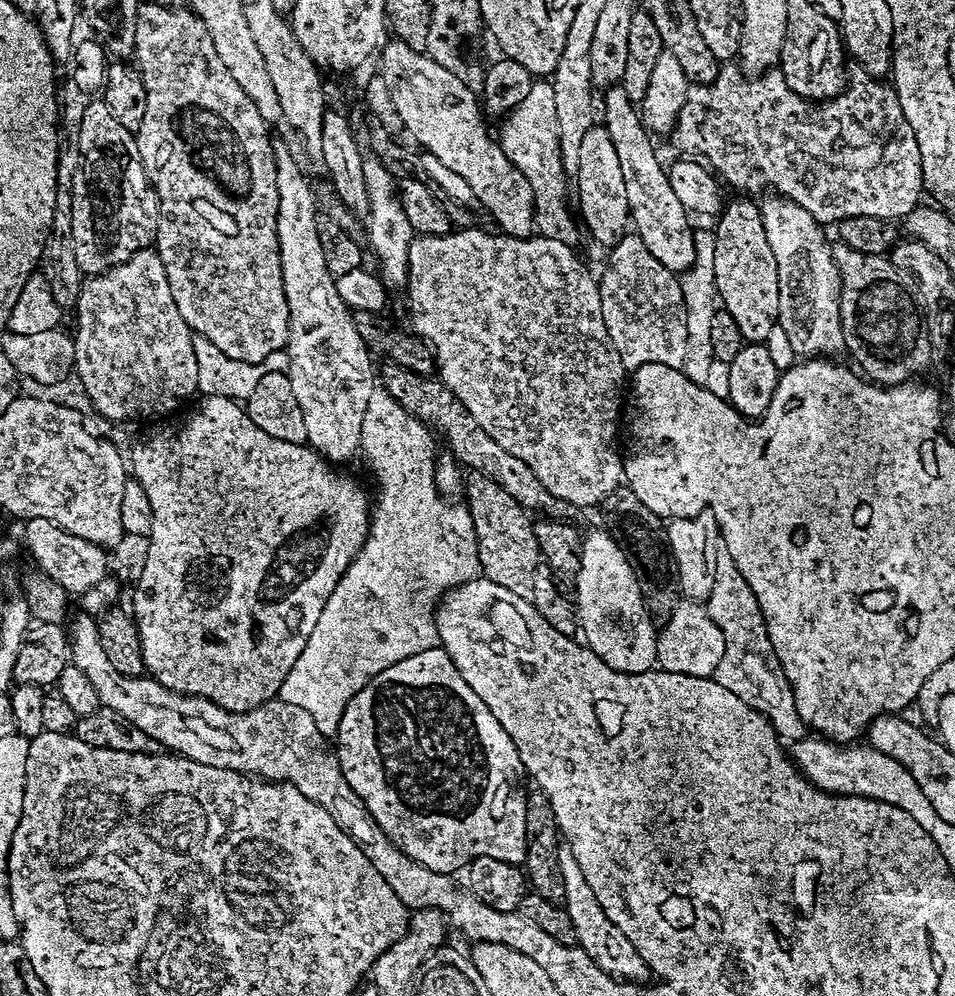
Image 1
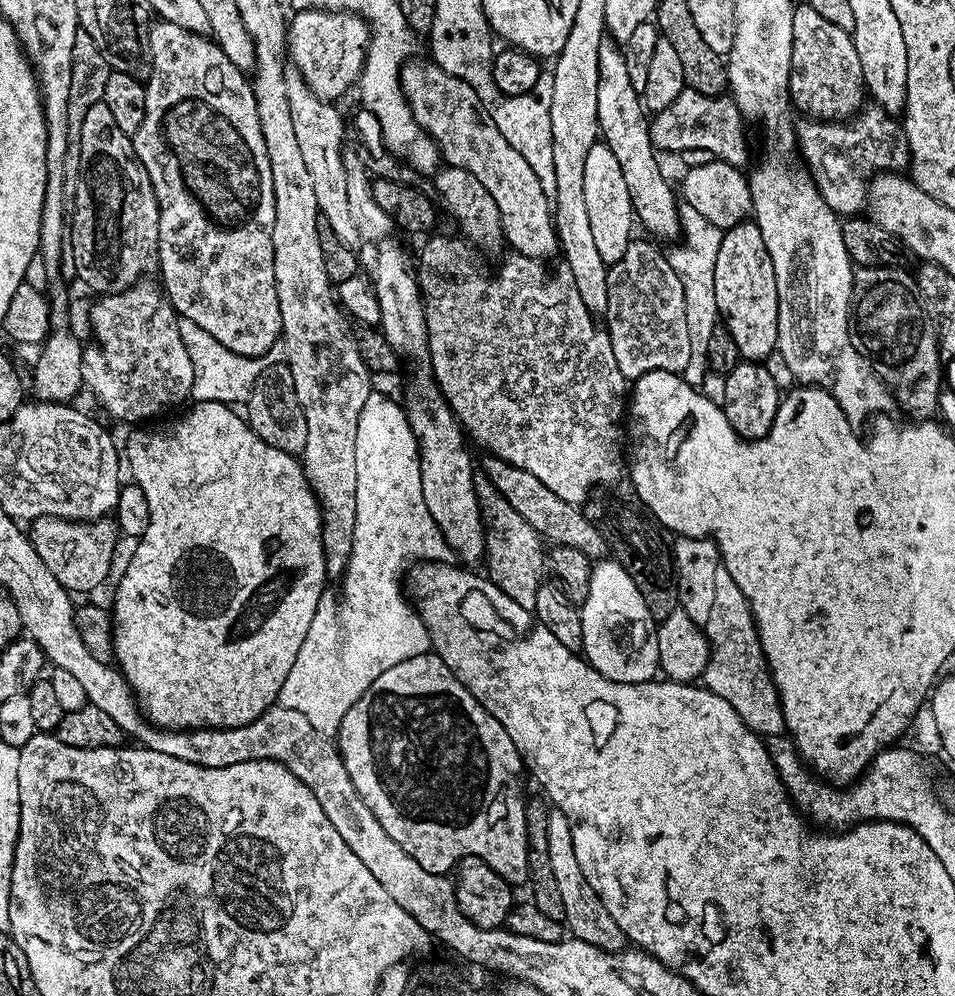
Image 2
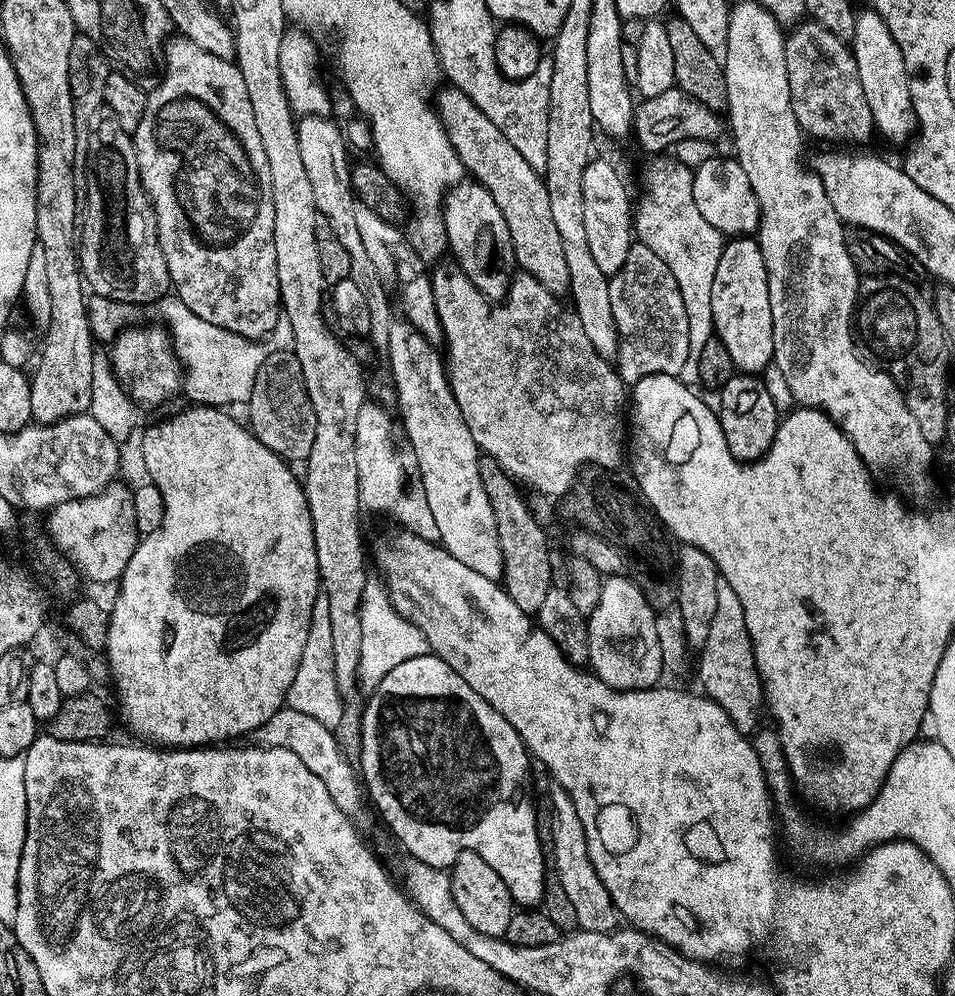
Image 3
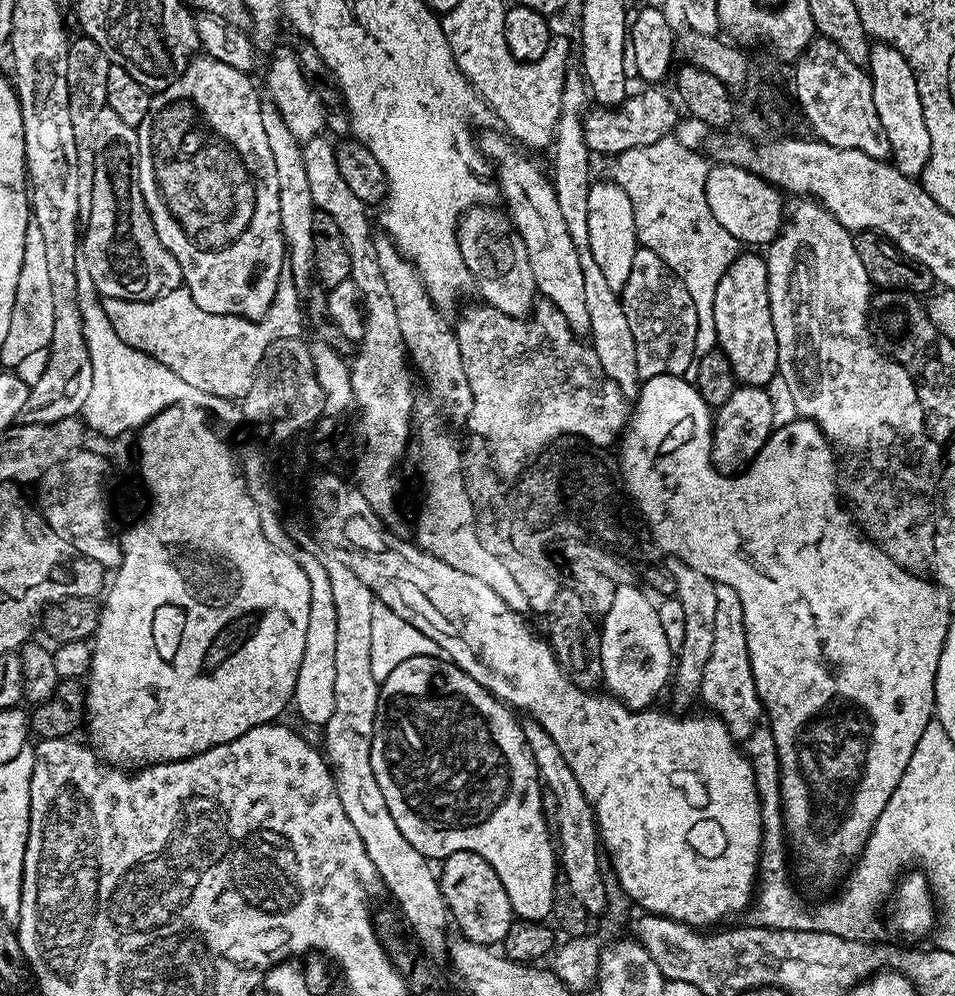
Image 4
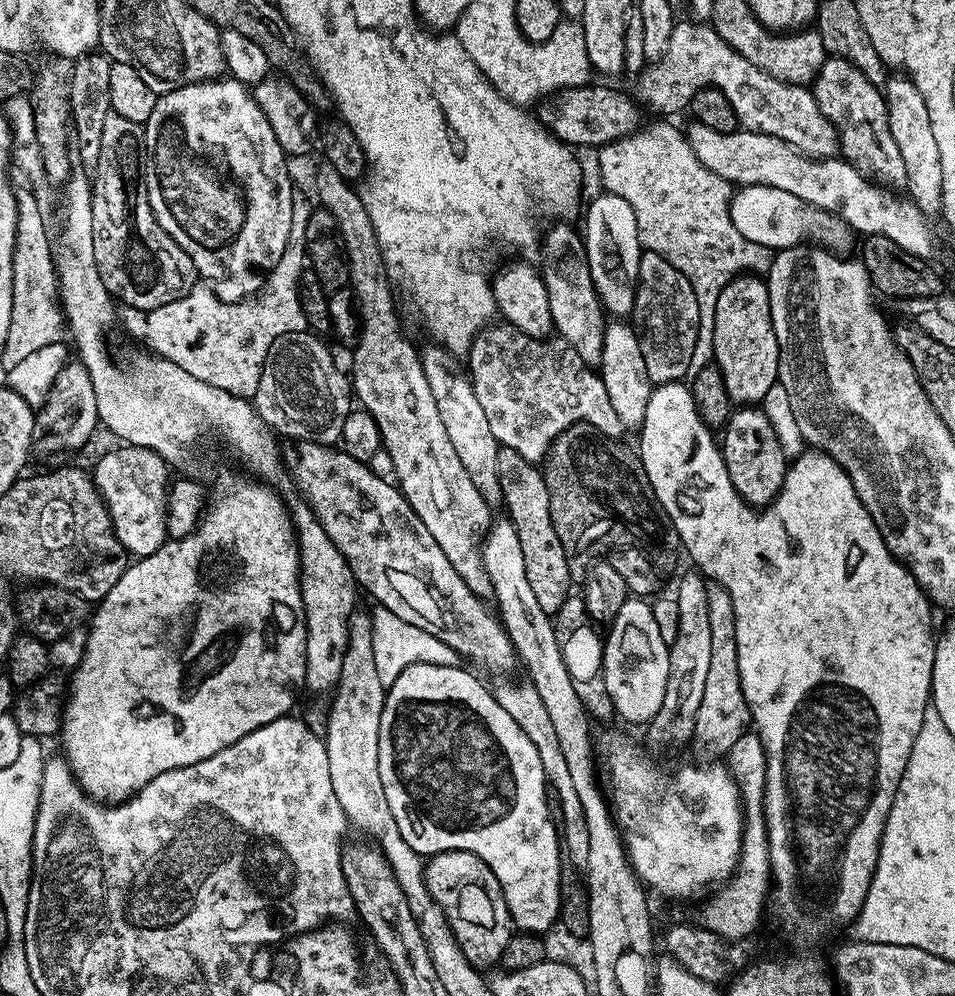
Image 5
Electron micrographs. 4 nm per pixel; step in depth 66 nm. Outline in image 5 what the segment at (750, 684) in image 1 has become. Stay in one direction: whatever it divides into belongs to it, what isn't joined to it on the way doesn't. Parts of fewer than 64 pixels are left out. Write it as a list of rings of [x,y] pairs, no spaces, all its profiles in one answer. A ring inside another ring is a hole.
[[[718,583],[707,585],[706,597],[710,610],[711,649],[710,670],[706,673],[706,687],[702,693],[702,706],[698,706],[698,718],[696,719],[695,743],[705,744],[708,748],[720,754],[727,754],[730,746],[742,738],[750,730],[752,715],[746,702],[746,694],[742,694],[742,678],[738,674],[738,642],[736,641],[736,623],[734,622],[734,602],[730,602],[730,594]]]

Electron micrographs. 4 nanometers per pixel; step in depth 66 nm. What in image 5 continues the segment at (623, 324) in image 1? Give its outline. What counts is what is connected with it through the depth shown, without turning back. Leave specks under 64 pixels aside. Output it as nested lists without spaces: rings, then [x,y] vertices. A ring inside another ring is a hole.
[[[641,251],[640,269],[636,279],[636,297],[630,313],[630,323],[636,330],[636,337],[642,346],[642,362],[646,362],[646,374],[653,385],[674,384],[689,375],[690,358],[694,358],[694,346],[698,342],[698,298],[694,286],[662,254]]]

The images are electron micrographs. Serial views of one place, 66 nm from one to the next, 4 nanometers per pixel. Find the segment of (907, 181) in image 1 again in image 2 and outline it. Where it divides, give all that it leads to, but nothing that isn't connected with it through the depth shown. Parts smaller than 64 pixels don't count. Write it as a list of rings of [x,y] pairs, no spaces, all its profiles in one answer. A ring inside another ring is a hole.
[[[685,86],[680,96],[674,98],[661,112],[651,117],[648,125],[648,133],[652,144],[661,153],[664,152],[708,152],[709,157],[721,160],[727,164],[744,166],[748,160],[748,140],[744,137],[746,121],[741,116],[738,106],[732,100],[731,95],[721,94],[718,96],[707,96],[698,94],[698,90]],[[875,102],[861,107],[854,116],[843,122],[825,122],[813,118],[804,118],[801,121],[794,132],[795,139],[798,141],[798,152],[800,148],[805,162],[808,163],[807,171],[816,181],[816,187],[819,188],[822,198],[833,212],[841,217],[851,217],[861,211],[860,207],[863,204],[865,207],[866,193],[870,188],[868,179],[873,174],[881,170],[904,170],[909,167],[908,139],[904,137],[901,121],[884,108],[880,108]]]

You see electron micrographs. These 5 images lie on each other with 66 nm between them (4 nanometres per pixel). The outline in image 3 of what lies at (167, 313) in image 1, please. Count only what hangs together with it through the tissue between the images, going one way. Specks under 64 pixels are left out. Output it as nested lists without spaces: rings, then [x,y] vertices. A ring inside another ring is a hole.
[[[148,324],[145,328],[125,327],[117,331],[111,341],[110,363],[113,371],[128,395],[140,406],[162,404],[182,388],[182,365],[172,346],[172,338],[167,328],[156,324]]]

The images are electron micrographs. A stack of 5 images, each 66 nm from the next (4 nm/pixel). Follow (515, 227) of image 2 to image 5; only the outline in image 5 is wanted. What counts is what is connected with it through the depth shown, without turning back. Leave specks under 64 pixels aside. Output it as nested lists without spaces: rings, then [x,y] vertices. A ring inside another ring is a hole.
[[[556,222],[544,240],[544,266],[542,275],[549,295],[550,314],[553,315],[553,329],[559,339],[564,340],[574,350],[582,362],[596,366],[602,358],[602,338],[606,314],[590,274],[588,255],[584,249],[584,238],[568,222]]]

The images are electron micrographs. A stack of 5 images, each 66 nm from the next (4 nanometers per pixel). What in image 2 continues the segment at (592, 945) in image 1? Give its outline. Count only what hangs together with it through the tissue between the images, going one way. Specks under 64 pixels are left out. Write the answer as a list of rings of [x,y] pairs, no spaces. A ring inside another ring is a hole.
[[[563,810],[549,811],[544,823],[544,839],[548,844],[546,862],[554,870],[554,878],[558,881],[558,888],[562,890],[564,902],[564,920],[566,927],[577,940],[590,942],[607,952],[622,952],[626,948],[626,937],[623,930],[614,922],[611,912],[600,900],[589,875],[580,864],[580,855],[576,852],[576,843],[572,837],[572,821]]]

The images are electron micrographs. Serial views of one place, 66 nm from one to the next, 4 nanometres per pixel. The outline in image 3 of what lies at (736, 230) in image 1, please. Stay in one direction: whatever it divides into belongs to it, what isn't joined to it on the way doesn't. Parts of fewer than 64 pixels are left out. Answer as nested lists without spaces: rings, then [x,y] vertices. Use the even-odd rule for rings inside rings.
[[[752,236],[732,238],[725,243],[722,258],[718,260],[718,274],[714,274],[714,287],[710,290],[710,310],[715,335],[726,342],[730,358],[737,370],[744,374],[760,374],[773,363],[774,322],[770,314],[770,286],[766,262],[762,258],[759,239]]]

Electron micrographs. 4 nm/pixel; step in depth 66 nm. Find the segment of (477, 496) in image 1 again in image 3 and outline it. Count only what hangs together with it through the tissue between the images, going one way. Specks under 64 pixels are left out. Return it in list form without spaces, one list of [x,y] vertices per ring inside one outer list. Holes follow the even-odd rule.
[[[489,471],[485,475],[484,485],[494,506],[494,518],[502,546],[504,558],[502,587],[514,602],[514,606],[518,606],[518,610],[536,614],[539,613],[546,594],[554,587],[552,560],[548,557],[548,540],[544,537],[545,529],[535,520],[529,508],[529,501],[524,496],[520,497],[514,489],[508,488],[509,481],[499,471],[496,472]]]

